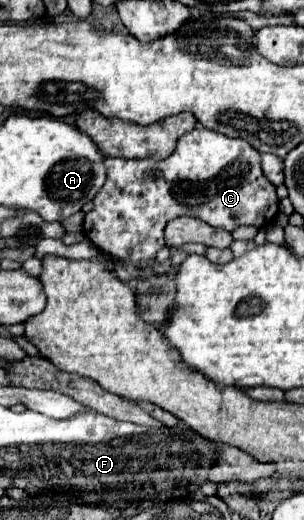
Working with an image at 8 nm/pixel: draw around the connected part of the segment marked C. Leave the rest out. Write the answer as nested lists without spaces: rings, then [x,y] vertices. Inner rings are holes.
[[[194,128],[192,132],[178,138],[176,150],[166,160],[124,160],[106,158],[106,182],[98,196],[92,200],[92,210],[84,216],[84,234],[94,242],[104,254],[116,260],[128,260],[134,266],[154,260],[154,256],[166,246],[164,228],[170,220],[178,216],[194,216],[210,226],[224,228],[228,232],[242,224],[252,224],[256,228],[272,224],[278,214],[276,186],[270,184],[260,168],[260,154],[242,138],[226,138],[214,130]]]

